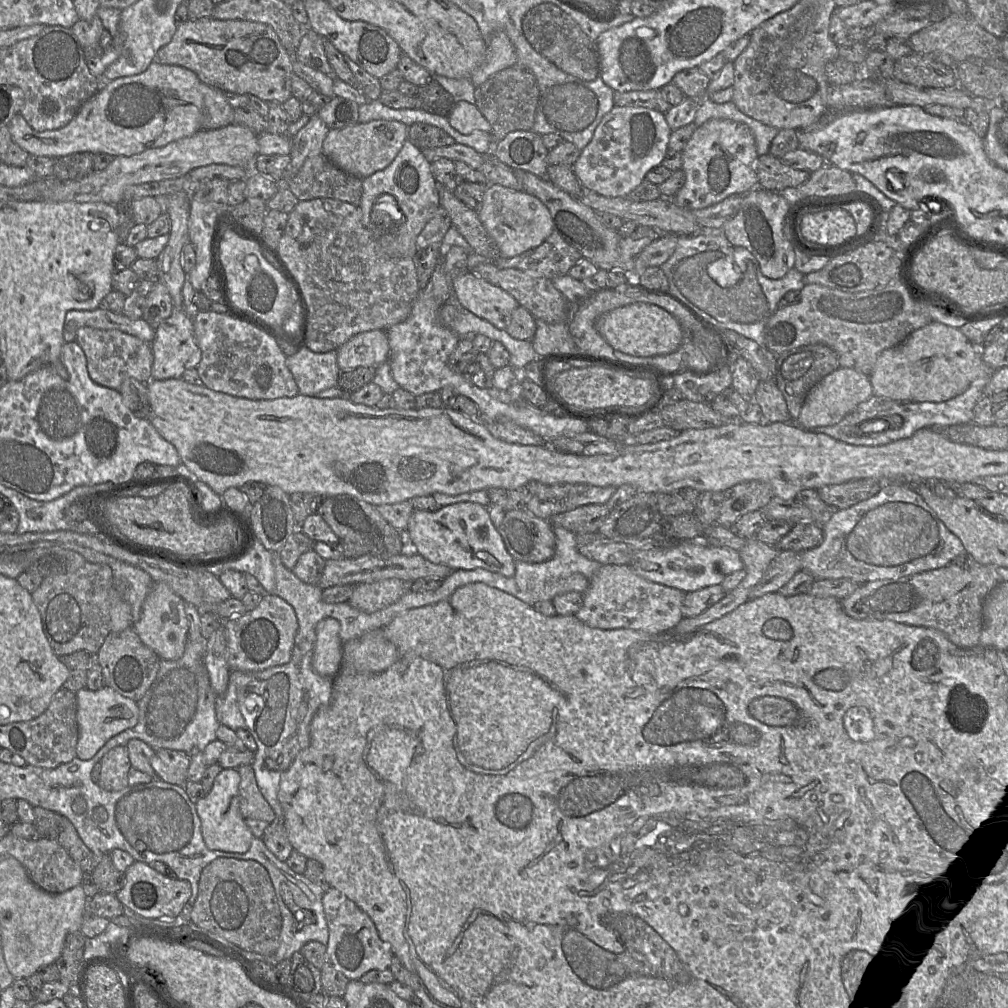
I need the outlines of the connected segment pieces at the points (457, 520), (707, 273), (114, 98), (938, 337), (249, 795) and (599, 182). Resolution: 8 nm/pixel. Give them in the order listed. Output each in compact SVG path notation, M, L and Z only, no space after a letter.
M454 503L435 512L415 509L405 534L409 546L415 552L432 563L446 565L454 571L483 568L506 577L515 574L515 559L493 524L488 508L478 503Z
M702 229L701 233L678 235L676 249L660 266L669 282L669 290L720 329L729 329L765 346L764 329L779 308L779 301L788 291L801 291L805 276L794 267L780 279L765 277L756 258L744 247L729 242L722 229Z
M153 61L144 72L114 79L105 88L98 90L62 128L38 132L20 113L11 119L7 127L12 140L30 155L59 158L78 152L87 152L109 154L113 157L131 156L146 149L165 146L202 129L204 100L199 90L200 84L198 76L189 69Z
M931 322L899 345L883 350L869 378L875 396L897 402L942 402L963 393L974 380L992 376L995 370L983 361L981 349L960 329Z
M251 765L237 768L240 774L239 810L244 819L263 820L269 824L276 820L276 815L263 797L255 778Z
M616 106L602 118L591 141L573 164L581 185L605 197L625 197L645 179L648 171L662 163L668 150L671 128L665 114L645 107Z

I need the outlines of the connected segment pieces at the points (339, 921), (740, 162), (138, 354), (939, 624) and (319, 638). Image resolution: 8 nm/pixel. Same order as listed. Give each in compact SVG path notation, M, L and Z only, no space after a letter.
M334 887L324 892L322 904L329 930L327 954L329 961L350 981L359 980L370 970L389 969L393 952L382 941L374 922L354 901Z
M710 119L697 127L681 153L681 169L686 180L672 198L681 208L706 208L732 194L747 193L758 187L755 138L744 123L728 119Z
M82 327L77 330L76 342L86 356L88 373L95 383L119 391L121 384L128 378L143 383L151 381L153 364L151 345L136 336L119 330Z
M974 563L969 568L948 564L942 568L929 570L898 579L881 579L860 585L851 595L841 600L844 612L856 620L892 620L895 622L934 628L962 649L978 646L983 629L983 605L989 593L1000 583L997 568Z
M325 618L316 626L316 644L312 657L314 671L327 678L334 678L342 663L343 643L340 639L340 623Z

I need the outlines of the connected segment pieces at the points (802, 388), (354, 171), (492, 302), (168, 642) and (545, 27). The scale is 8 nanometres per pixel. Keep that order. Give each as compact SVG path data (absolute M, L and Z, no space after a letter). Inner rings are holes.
M824 344L804 345L777 358L775 381L786 401L792 419L797 420L809 391L825 376L840 367L837 353Z
M375 120L331 129L324 139L322 154L342 171L364 179L392 163L408 139L408 128L398 121Z
M467 271L452 281L452 296L465 309L506 330L519 303L509 293Z
M154 582L151 591L142 604L141 617L132 626L141 641L151 648L161 660L177 660L182 657L189 630L185 601L166 583Z
M546 2L531 8L523 17L522 30L531 46L565 73L585 81L592 81L600 76L595 42L556 5Z

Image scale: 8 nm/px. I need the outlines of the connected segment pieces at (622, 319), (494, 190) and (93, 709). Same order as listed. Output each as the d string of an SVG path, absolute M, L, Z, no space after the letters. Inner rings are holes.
M632 303L602 314L595 322L598 333L612 346L635 357L650 357L676 351L683 340L679 322L663 308L648 303Z
M487 183L479 219L494 239L499 258L516 257L529 249L541 245L553 232L553 220L549 209L537 197L501 185Z
M110 687L97 691L82 688L76 692L78 741L76 757L81 760L91 759L105 743L124 730L133 728L139 718L137 702L122 696Z

